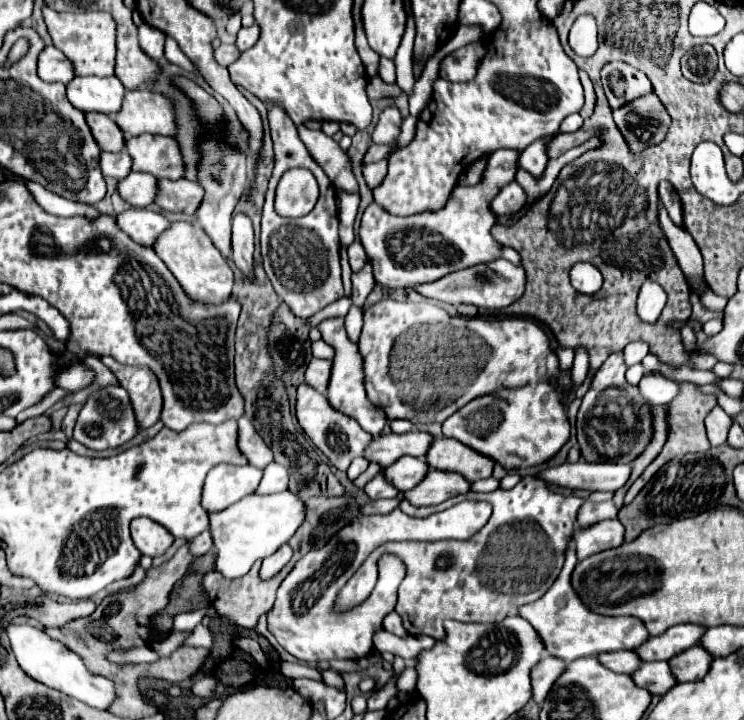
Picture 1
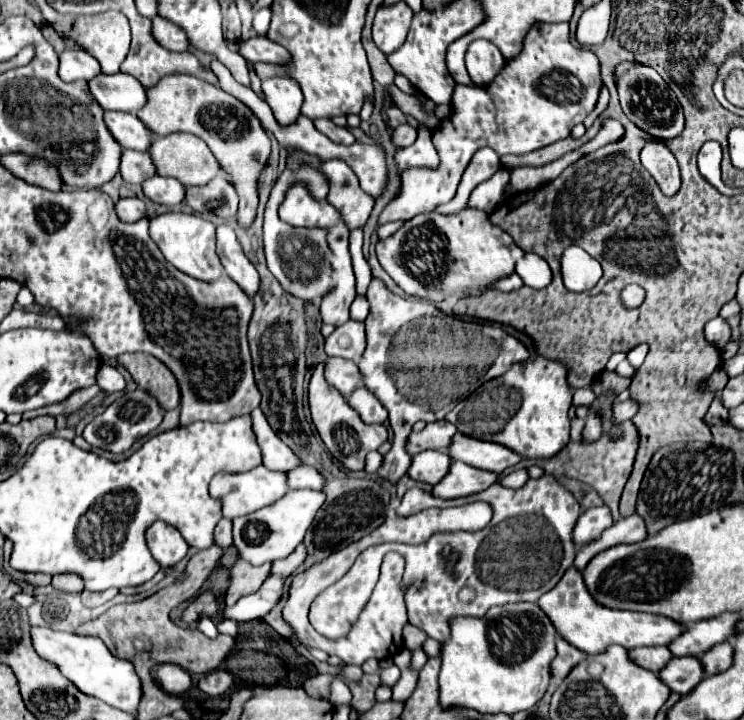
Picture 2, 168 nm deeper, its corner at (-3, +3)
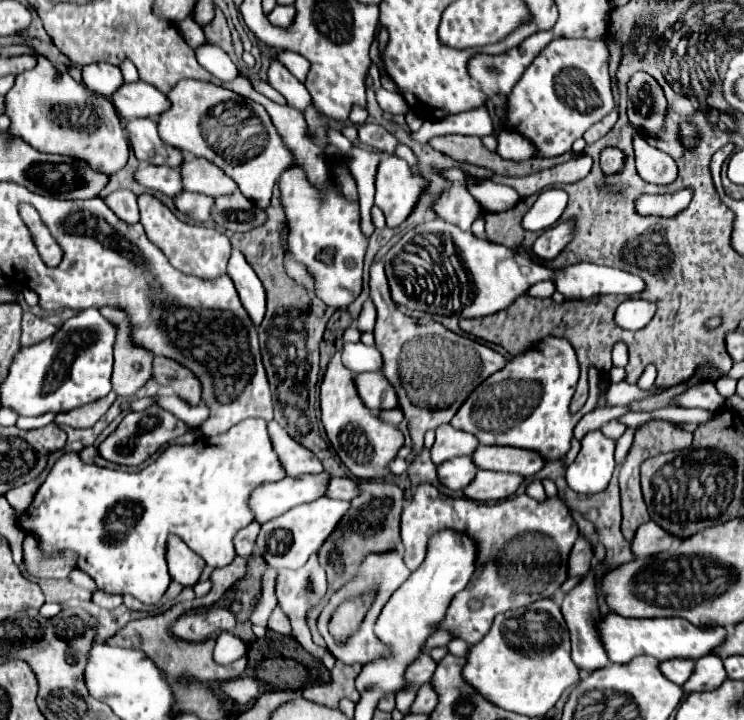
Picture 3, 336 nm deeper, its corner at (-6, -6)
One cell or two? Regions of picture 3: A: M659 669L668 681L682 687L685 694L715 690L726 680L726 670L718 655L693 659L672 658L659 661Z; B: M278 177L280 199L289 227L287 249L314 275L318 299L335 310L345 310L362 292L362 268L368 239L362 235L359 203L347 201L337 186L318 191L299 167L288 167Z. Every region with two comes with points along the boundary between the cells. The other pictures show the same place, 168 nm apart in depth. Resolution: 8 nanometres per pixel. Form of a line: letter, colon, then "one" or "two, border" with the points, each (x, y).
A: two, border (694, 660), (690, 676), (680, 686)
B: one

